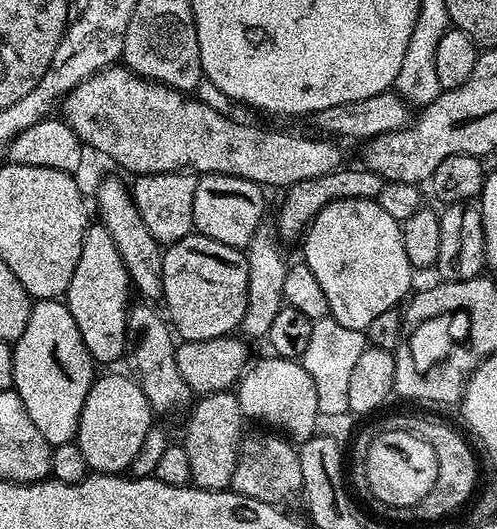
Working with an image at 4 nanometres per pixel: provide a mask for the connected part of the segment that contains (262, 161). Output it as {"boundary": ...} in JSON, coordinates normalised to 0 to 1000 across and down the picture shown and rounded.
{"boundary":[[[245,121],[205,132],[145,166],[145,174],[137,174],[121,195],[121,221],[179,282],[183,276],[199,284],[233,312],[264,321],[270,333],[328,329],[348,321],[380,323],[388,318],[400,331],[465,329],[517,344],[529,355],[581,355],[604,340],[628,340],[690,312],[688,284],[680,278],[686,274],[662,259],[606,261],[600,253],[573,253],[567,246],[525,246],[519,238],[461,231],[453,214],[431,210],[416,197],[400,193],[396,183],[376,181],[368,172],[326,163],[320,155],[300,155]]]}

